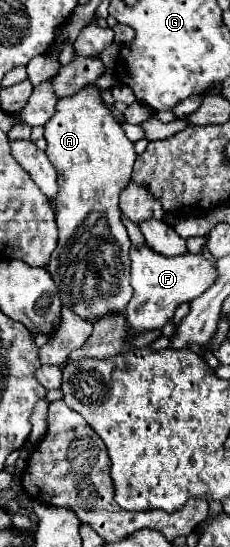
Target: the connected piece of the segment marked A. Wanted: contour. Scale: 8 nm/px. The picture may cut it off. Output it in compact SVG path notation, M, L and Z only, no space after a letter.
M92 84L74 96L60 98L56 114L48 120L44 128L44 138L48 142L46 154L58 174L58 194L54 196L52 206L56 210L56 224L60 230L58 246L46 270L50 272L58 288L62 306L74 310L80 318L96 322L98 318L110 314L122 314L134 292L130 286L130 238L126 234L126 226L122 224L118 198L132 174L132 166L136 160L134 144L126 138L126 134L118 126L118 120L102 102L100 90Z

